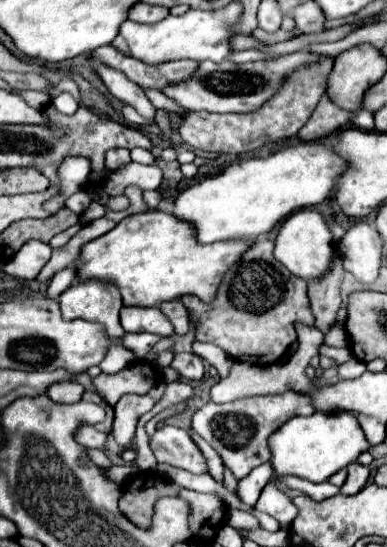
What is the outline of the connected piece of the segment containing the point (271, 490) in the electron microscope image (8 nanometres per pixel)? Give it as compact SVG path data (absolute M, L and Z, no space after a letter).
M275 479L269 481L269 485L265 485L259 501L255 503L255 509L269 513L273 519L277 519L281 529L289 527L293 523L293 519L299 515L299 509L293 505L293 501L283 491L277 489Z

